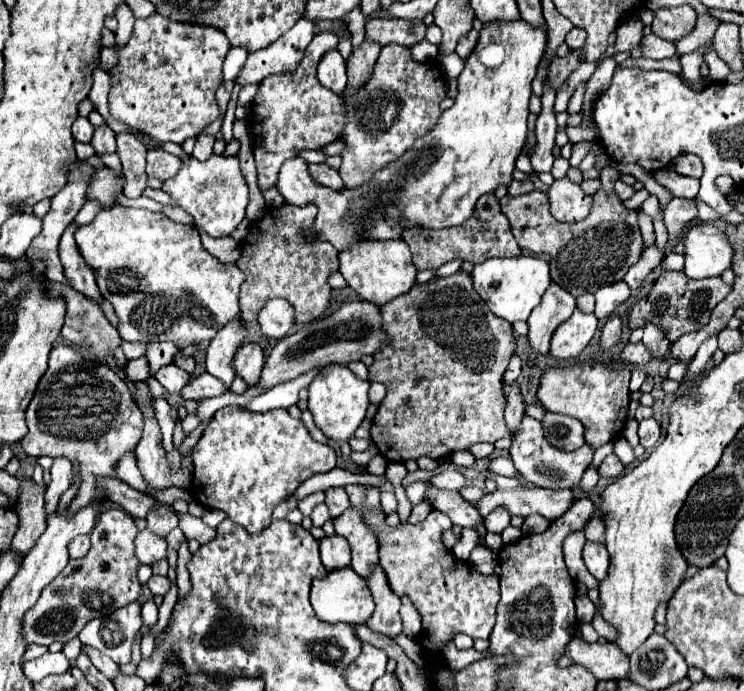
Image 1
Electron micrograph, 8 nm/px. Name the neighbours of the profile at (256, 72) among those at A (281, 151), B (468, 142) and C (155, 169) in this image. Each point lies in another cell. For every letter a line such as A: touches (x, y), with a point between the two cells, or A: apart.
A: touches (296, 67)
B: apart
C: apart

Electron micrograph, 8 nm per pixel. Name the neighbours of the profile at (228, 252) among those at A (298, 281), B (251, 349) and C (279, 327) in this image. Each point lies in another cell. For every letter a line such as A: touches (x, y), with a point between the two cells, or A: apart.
A: touches (239, 252)
B: apart
C: apart

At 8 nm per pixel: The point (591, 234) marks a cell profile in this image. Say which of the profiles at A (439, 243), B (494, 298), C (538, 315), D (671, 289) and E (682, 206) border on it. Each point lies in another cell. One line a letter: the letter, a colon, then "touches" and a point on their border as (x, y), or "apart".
A: touches (510, 225)
B: touches (549, 272)
C: touches (563, 288)
D: apart
E: apart

